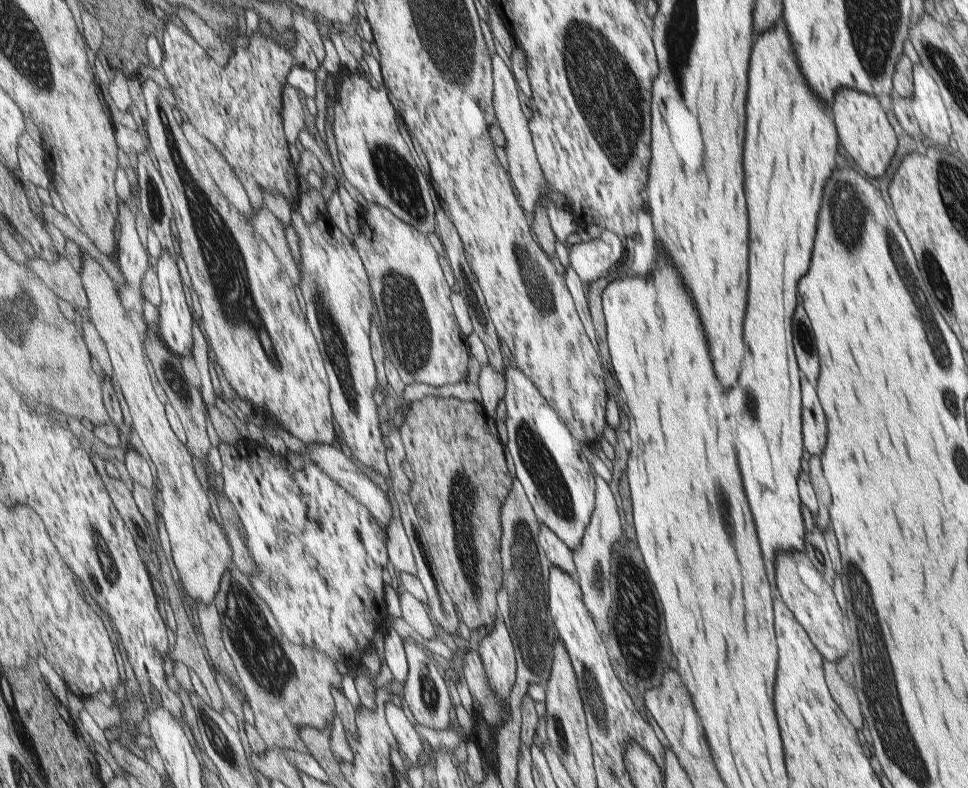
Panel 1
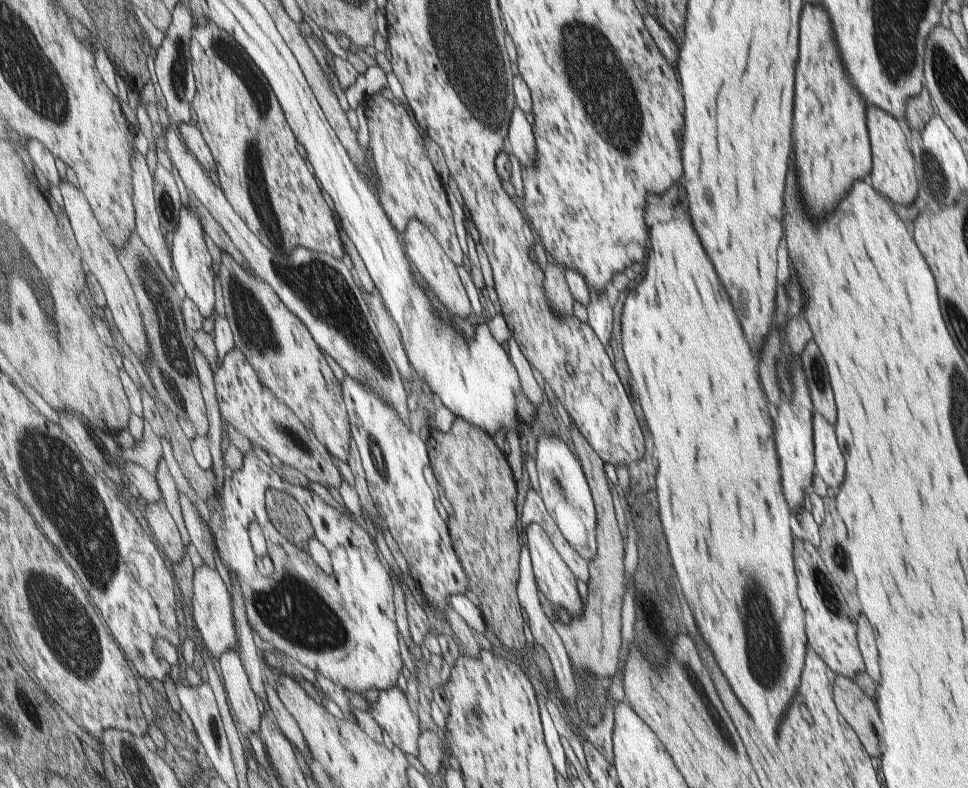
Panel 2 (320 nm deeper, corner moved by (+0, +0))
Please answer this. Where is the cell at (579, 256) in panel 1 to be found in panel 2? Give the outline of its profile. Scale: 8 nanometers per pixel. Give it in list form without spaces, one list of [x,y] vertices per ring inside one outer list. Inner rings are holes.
[[[605,293],[592,295],[589,306],[586,306],[587,323],[593,327],[601,342],[605,346],[613,340],[613,306],[609,304],[609,298]]]

